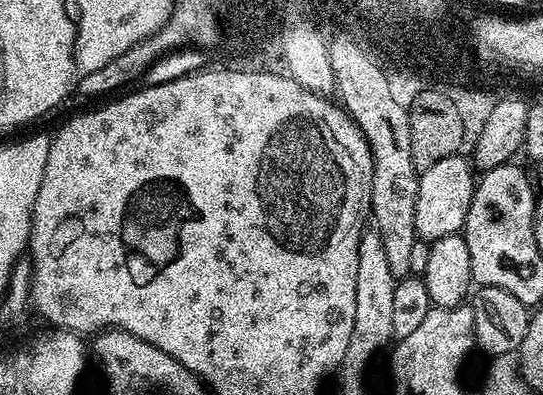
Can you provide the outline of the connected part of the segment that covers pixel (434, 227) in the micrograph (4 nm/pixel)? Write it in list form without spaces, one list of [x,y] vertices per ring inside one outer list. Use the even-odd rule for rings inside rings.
[[[457,153],[450,157],[442,157],[442,161],[430,165],[430,169],[419,172],[420,184],[418,185],[418,201],[414,204],[414,225],[417,236],[421,240],[431,241],[463,232],[466,213],[470,213],[470,201],[474,197],[477,176],[472,175],[473,164],[465,156],[464,160],[462,156],[463,154]]]

